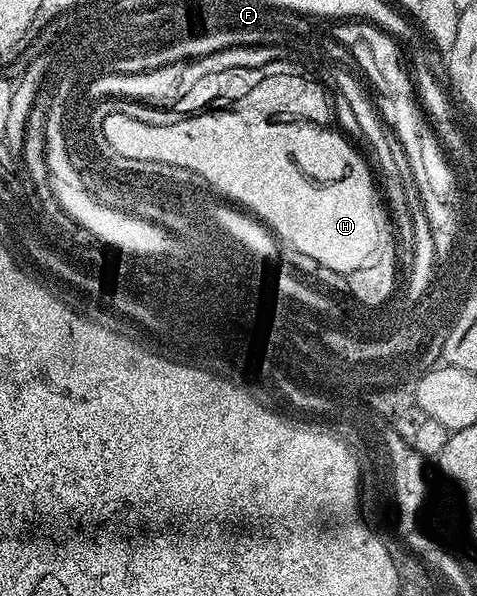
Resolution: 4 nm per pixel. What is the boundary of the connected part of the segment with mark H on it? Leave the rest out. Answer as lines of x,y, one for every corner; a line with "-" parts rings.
224,111
211,112
169,119
165,126
143,123
129,115
109,114
103,121
102,135
106,146
119,156
189,168
222,198
236,203
268,226
282,242
285,240
291,248
301,249
303,256
318,261
333,273
347,275
359,271
359,267
367,267
384,254
381,252
393,241
389,213
377,198
368,163
357,154
353,146
356,144
344,133
333,137
333,133
305,129
305,125
245,125
241,117
229,117

